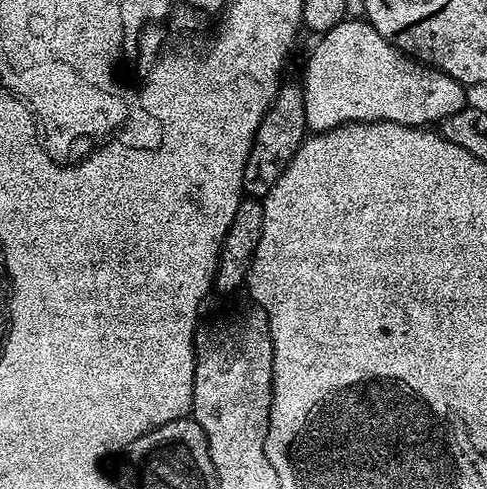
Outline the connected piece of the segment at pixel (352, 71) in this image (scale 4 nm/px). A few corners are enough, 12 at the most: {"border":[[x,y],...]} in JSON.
{"border":[[365,18],[320,36],[300,80],[311,132],[441,124],[466,88]]}

